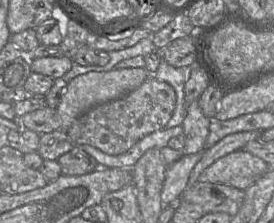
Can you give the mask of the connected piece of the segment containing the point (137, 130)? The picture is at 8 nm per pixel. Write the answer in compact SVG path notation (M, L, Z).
M149 76L138 88L124 96L98 104L78 117L68 128L66 134L74 145L91 145L109 155L118 155L129 150L142 137L167 127L176 107L176 93L167 82Z

